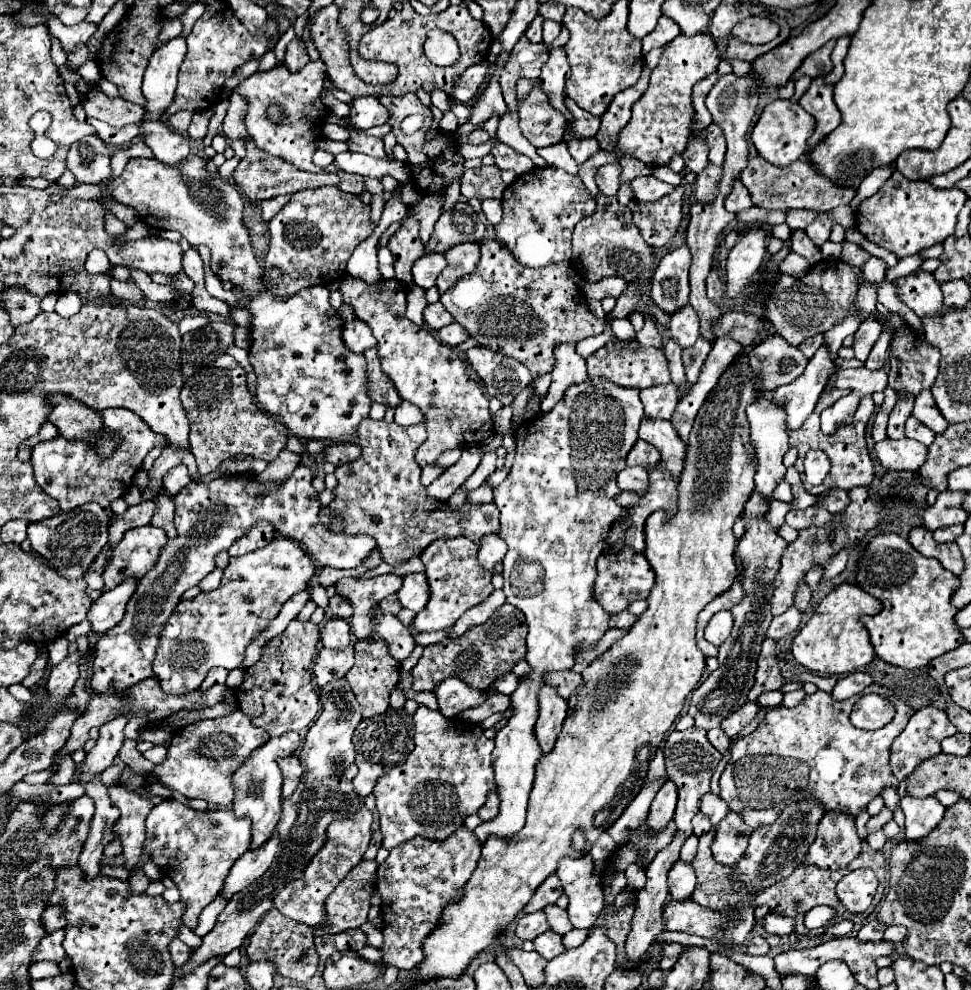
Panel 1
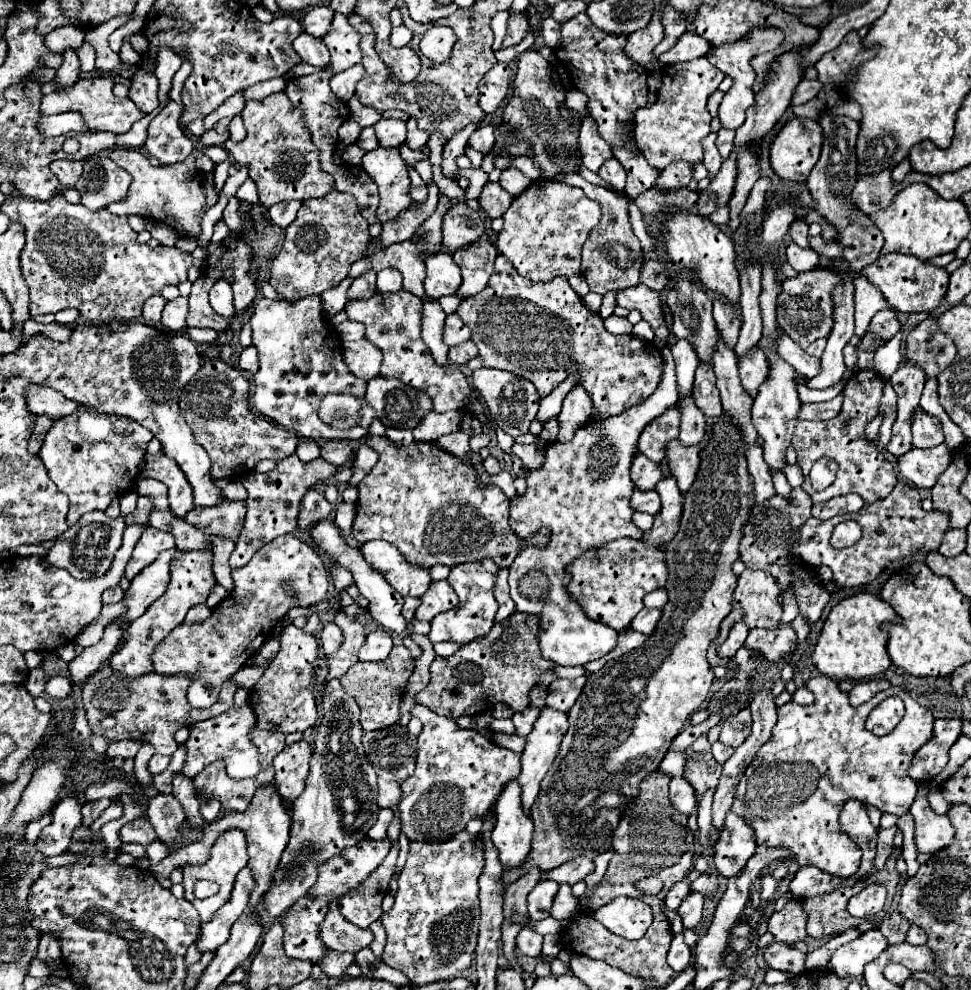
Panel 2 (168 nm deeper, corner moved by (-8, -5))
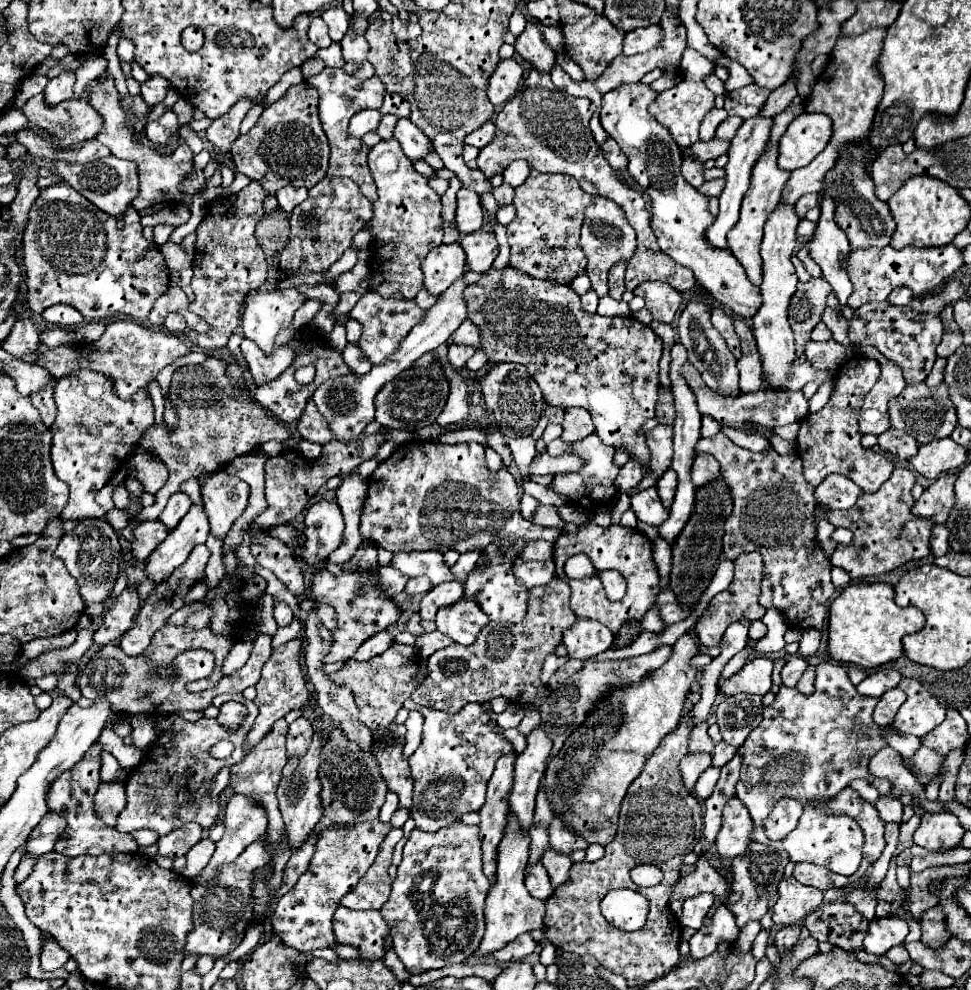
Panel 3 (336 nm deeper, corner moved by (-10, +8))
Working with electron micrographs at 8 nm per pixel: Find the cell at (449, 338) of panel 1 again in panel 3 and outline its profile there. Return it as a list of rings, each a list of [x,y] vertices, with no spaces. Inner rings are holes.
[[[450,344],[448,350],[448,362],[454,366],[454,370],[464,368],[464,364],[474,356],[474,348],[472,346],[458,346],[458,344]]]

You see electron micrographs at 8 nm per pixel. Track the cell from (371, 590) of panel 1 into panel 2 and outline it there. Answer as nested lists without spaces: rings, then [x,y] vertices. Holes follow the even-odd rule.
[[[372,631],[366,635],[366,643],[360,649],[358,657],[360,661],[382,661],[388,657],[392,645],[394,643],[386,631]]]

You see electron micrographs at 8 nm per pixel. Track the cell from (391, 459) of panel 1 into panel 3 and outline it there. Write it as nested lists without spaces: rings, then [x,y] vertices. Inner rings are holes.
[[[408,442],[394,450],[394,454],[382,462],[376,472],[368,480],[368,498],[364,502],[360,534],[362,538],[374,542],[376,546],[398,554],[398,552],[448,552],[456,550],[460,554],[468,550],[484,550],[494,538],[512,536],[516,538],[516,546],[506,554],[506,558],[514,558],[520,546],[528,540],[546,540],[554,544],[560,536],[558,528],[542,528],[530,520],[524,520],[520,514],[520,498],[518,484],[510,470],[504,466],[500,472],[492,472],[484,462],[484,446],[478,442],[472,444],[434,444],[434,442]]]

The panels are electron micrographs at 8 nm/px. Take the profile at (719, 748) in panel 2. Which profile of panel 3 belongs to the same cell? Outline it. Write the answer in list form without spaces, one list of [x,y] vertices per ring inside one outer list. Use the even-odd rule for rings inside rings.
[[[726,742],[716,744],[716,748],[714,748],[714,756],[712,756],[712,766],[722,768],[724,764],[728,764],[728,762],[734,758],[734,754],[736,754],[736,748],[728,746]]]

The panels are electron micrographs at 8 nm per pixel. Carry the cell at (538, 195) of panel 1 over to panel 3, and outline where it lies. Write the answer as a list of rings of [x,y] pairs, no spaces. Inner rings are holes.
[[[534,172],[516,188],[516,218],[506,226],[510,244],[510,266],[540,280],[572,284],[586,270],[586,258],[580,248],[580,226],[584,208],[594,200],[586,194],[576,178],[568,174]]]

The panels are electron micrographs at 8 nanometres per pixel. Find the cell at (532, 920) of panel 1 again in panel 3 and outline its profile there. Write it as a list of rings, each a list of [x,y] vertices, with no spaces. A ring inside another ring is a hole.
[[[520,934],[514,942],[506,944],[502,950],[494,952],[494,960],[498,962],[518,962],[522,958],[526,958],[528,954],[532,954],[536,948],[536,942],[532,940],[530,934]]]

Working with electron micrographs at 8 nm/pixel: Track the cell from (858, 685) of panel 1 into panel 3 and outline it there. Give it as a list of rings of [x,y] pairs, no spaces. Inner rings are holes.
[[[880,668],[876,672],[872,672],[866,680],[862,680],[856,690],[862,694],[862,696],[882,696],[884,692],[892,690],[898,686],[900,682],[900,674],[894,670],[894,668]]]

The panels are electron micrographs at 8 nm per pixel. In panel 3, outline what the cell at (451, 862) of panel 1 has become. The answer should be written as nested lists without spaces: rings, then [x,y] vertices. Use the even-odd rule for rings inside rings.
[[[454,822],[438,832],[412,830],[408,842],[404,844],[404,860],[398,866],[398,876],[392,882],[390,900],[380,910],[386,922],[392,926],[394,952],[404,962],[410,974],[420,974],[434,968],[444,968],[448,964],[460,964],[474,954],[484,934],[484,914],[482,906],[488,894],[488,878],[482,872],[482,848],[478,838],[478,826],[466,826]]]

